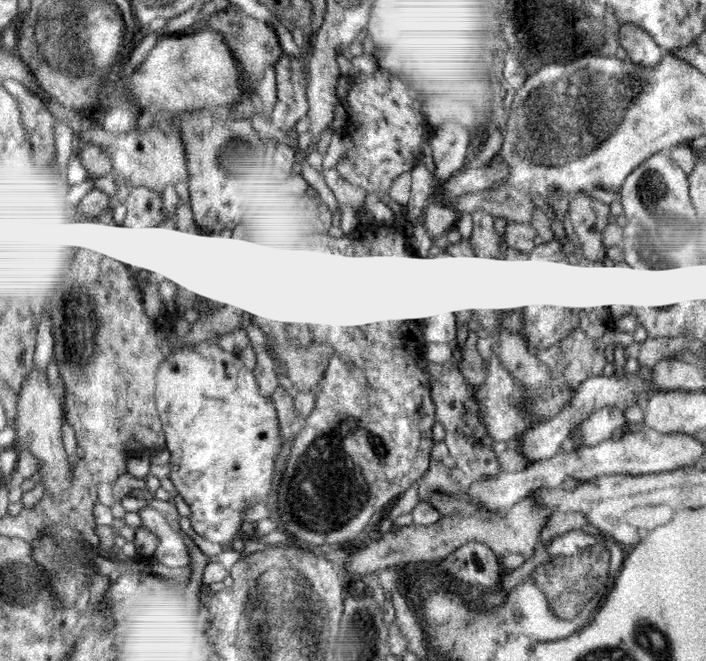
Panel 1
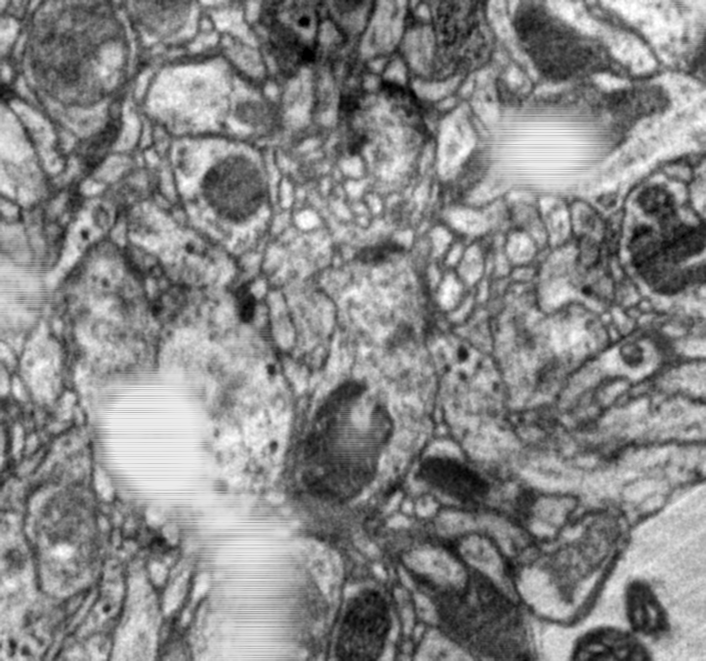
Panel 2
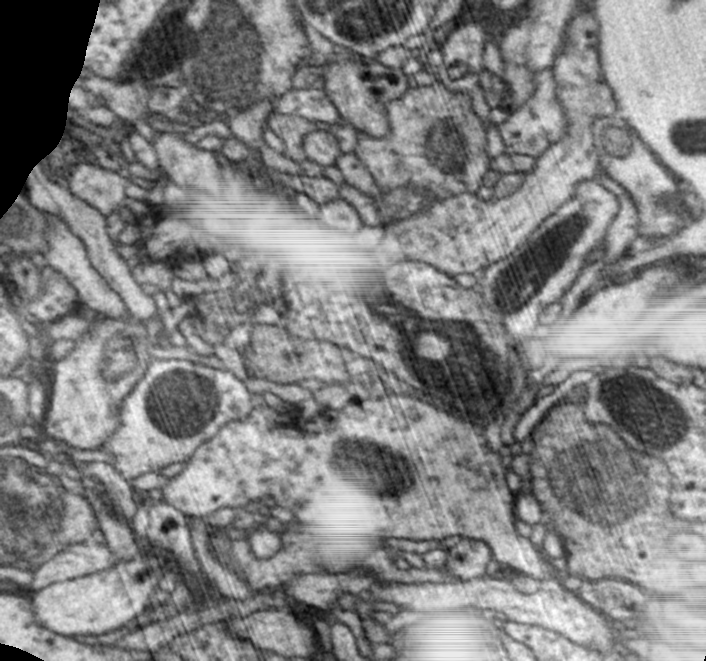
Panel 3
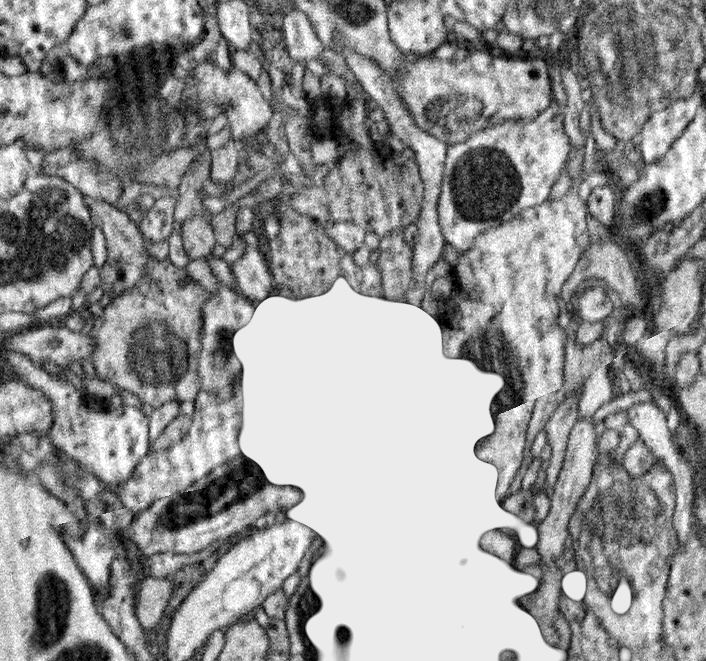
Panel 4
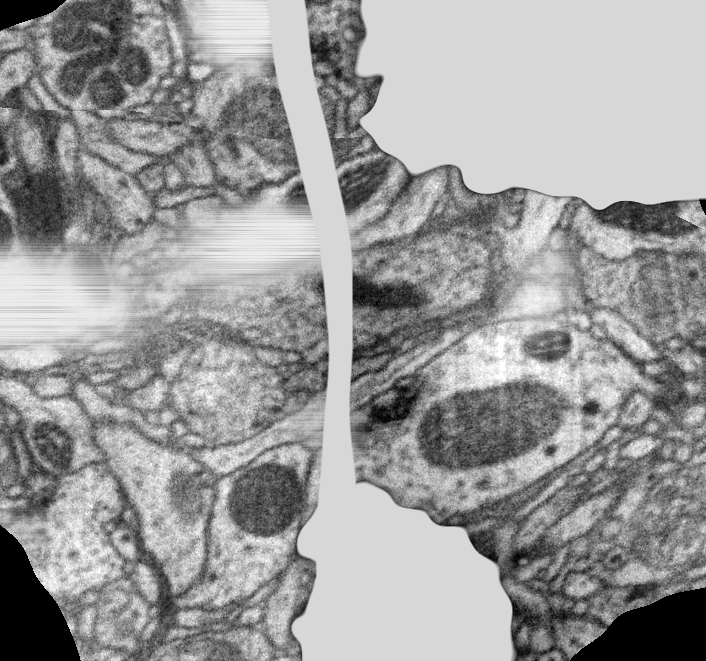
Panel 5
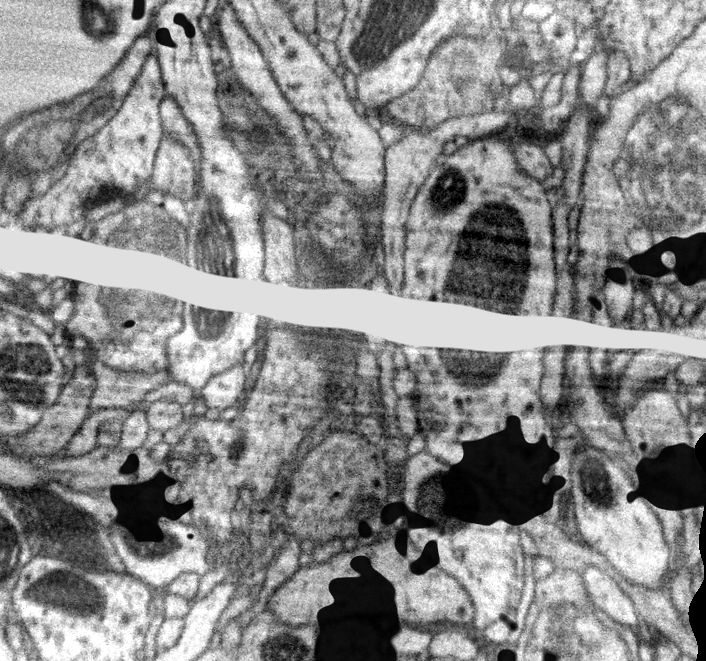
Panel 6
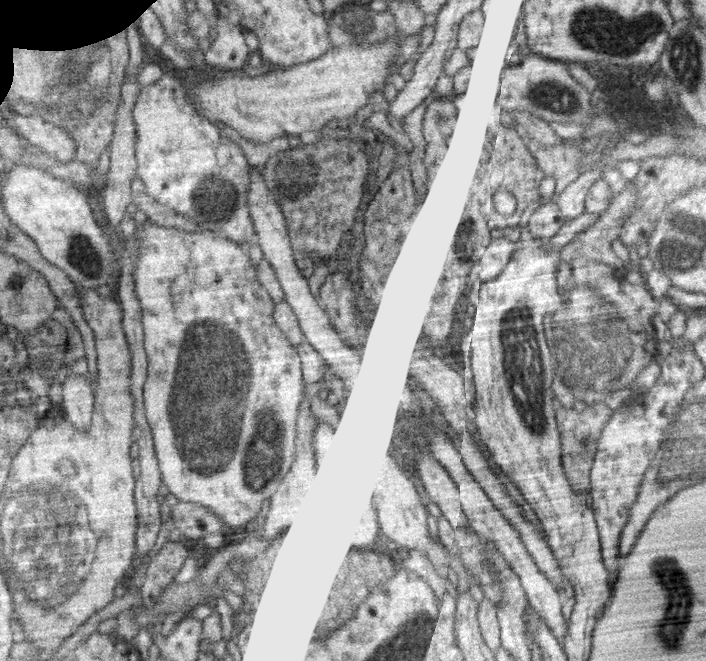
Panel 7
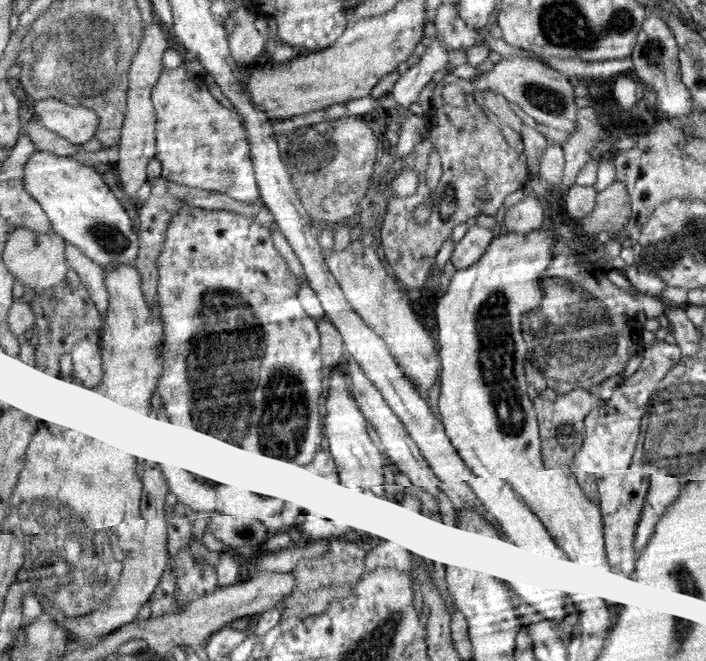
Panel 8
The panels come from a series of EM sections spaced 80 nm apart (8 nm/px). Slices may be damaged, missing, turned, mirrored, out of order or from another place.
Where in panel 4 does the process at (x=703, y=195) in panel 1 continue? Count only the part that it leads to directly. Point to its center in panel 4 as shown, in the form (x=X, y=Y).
(x=9, y=167)

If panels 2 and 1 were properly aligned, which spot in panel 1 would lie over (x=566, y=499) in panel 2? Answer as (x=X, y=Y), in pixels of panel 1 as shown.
(x=565, y=522)

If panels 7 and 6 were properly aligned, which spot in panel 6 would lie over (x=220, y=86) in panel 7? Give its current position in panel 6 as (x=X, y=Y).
(x=420, y=605)

